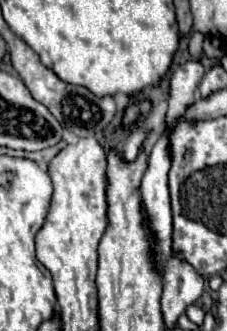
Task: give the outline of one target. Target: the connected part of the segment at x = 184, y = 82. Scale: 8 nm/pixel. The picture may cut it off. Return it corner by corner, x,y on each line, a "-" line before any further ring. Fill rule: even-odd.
187,62
179,70
175,70
171,78
171,98
169,98
169,110
165,116
165,122
171,122
173,118
179,118
189,104
195,100
195,90
205,74
203,64

